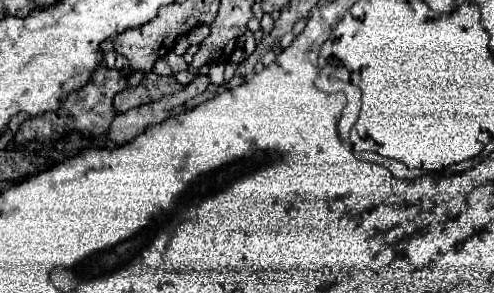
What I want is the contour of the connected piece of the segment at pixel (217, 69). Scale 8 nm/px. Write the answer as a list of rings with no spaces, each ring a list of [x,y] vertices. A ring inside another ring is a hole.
[[[209,64],[209,72],[207,72],[207,76],[209,76],[211,84],[221,86],[221,84],[225,82],[225,80],[223,80],[223,70],[225,70],[223,64]]]

